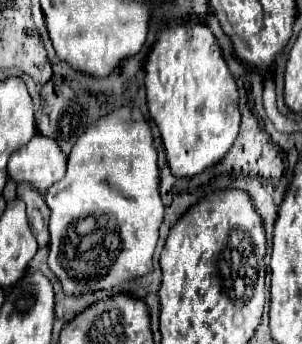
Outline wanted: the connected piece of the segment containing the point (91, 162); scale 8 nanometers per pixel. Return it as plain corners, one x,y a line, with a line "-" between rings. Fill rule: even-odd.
121,107
111,111
109,115
101,117
97,123
89,125
85,133
77,139
73,145
69,159
67,159
67,173
61,181
57,181
47,193
45,201
49,207
49,231
51,231
51,243
49,243
49,269
57,275
63,291
67,295
85,295
95,293
101,289
111,289
119,283
125,283
129,279
143,277
153,271
153,253
159,239
159,225
163,223
163,201
159,197
159,169
157,169
157,151
153,145
153,131
151,125
145,121
141,111
137,107
-
77,217
105,217
109,223
119,227
121,237
121,249
115,251
115,267
113,269
93,269
91,275
77,275
77,269
63,269
63,251
61,243
73,223
77,223

